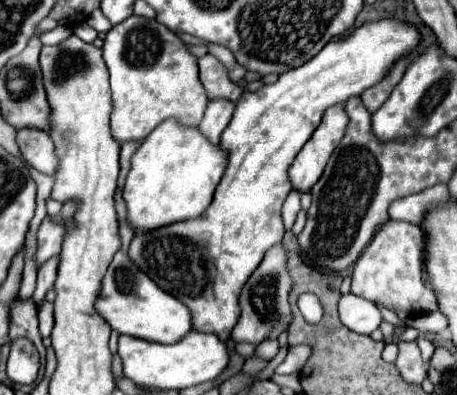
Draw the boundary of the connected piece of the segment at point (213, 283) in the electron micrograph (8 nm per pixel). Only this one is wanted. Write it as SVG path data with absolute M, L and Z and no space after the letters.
M382 19L374 23L364 23L354 29L350 35L330 41L314 59L304 63L294 71L286 71L278 77L276 83L260 87L256 93L242 93L236 103L234 117L230 125L224 129L220 137L220 147L228 155L228 165L222 175L222 181L216 187L214 201L198 219L188 219L186 223L174 223L170 227L162 227L162 231L150 231L150 235L134 235L128 255L130 259L146 271L146 275L162 287L166 293L178 297L192 311L192 327L204 333L214 333L220 341L228 341L238 317L240 305L238 297L248 281L250 273L258 267L264 253L278 245L284 237L282 225L282 203L292 191L288 169L304 143L312 137L324 111L332 105L346 103L350 97L362 95L366 89L380 83L386 73L400 59L408 59L420 43L420 31L416 25L398 21L398 19Z

